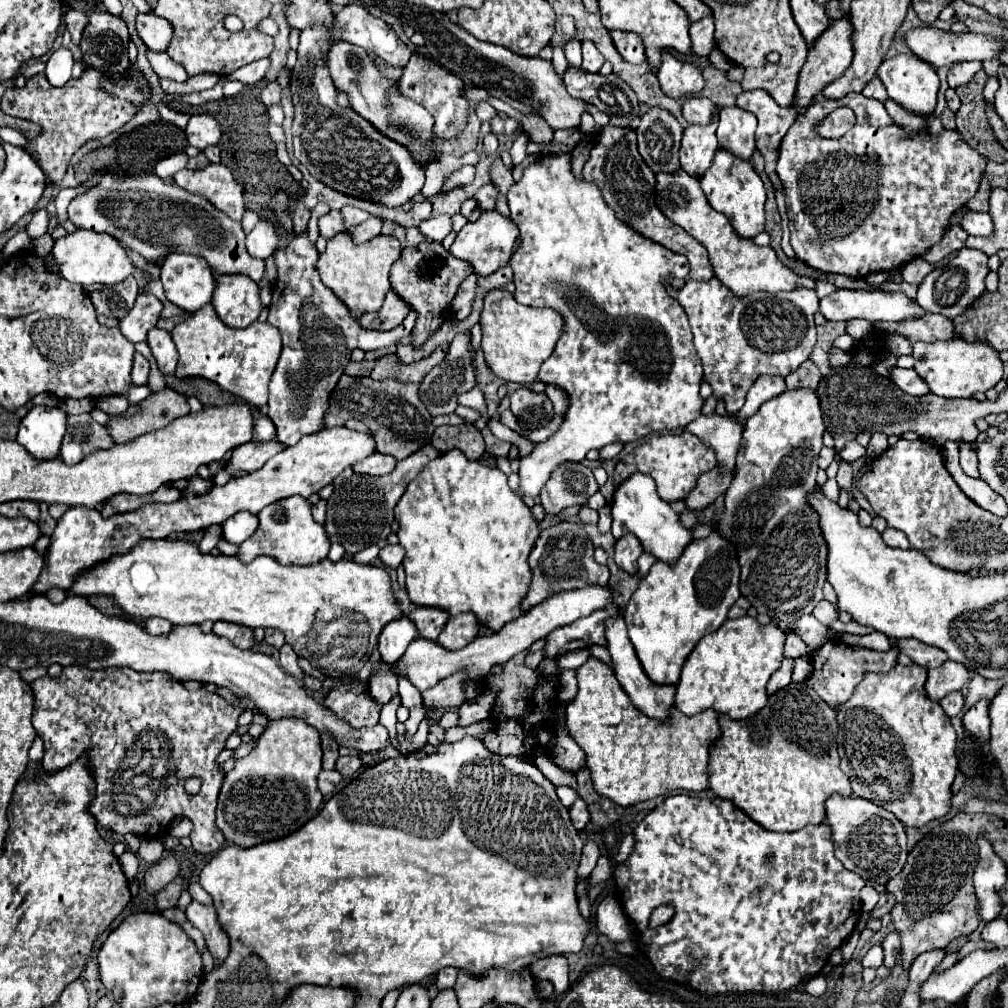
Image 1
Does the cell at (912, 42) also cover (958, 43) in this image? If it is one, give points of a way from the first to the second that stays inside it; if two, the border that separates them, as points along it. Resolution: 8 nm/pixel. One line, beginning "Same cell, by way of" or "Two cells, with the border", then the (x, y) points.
Same cell, by way of (949, 53), (958, 53)

